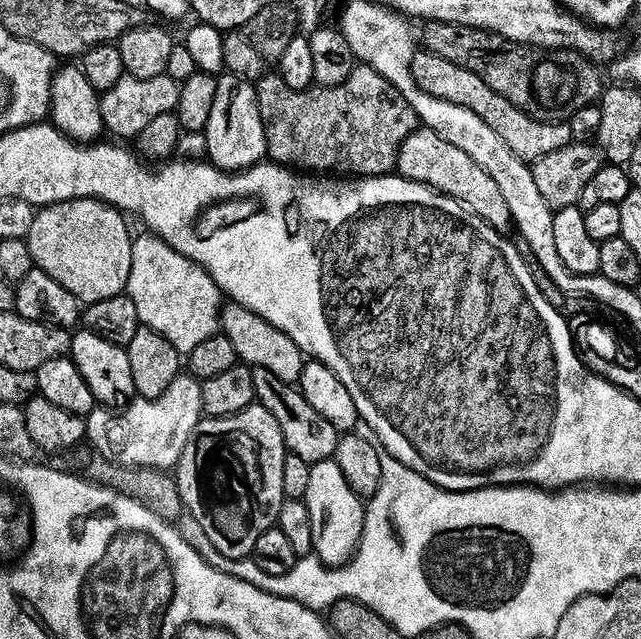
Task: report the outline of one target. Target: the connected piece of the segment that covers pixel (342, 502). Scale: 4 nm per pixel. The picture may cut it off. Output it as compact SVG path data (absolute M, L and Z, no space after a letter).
M335 459L323 460L311 465L308 472L308 489L302 499L310 510L310 522L314 530L314 555L328 568L342 568L352 561L364 533L365 501L346 482L346 474L336 465Z

